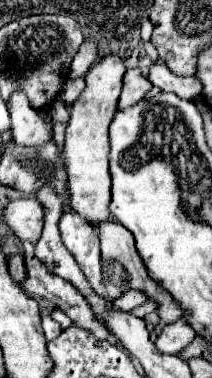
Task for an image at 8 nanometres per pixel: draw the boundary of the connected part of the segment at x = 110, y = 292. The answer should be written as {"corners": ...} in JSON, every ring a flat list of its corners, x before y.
{"corners":[[64,212,60,218,60,234,66,250,74,256,80,270,84,272,90,288,100,298,112,302,124,294,124,288,110,286,104,282,102,264,100,264,100,244,96,228,74,212]]}

